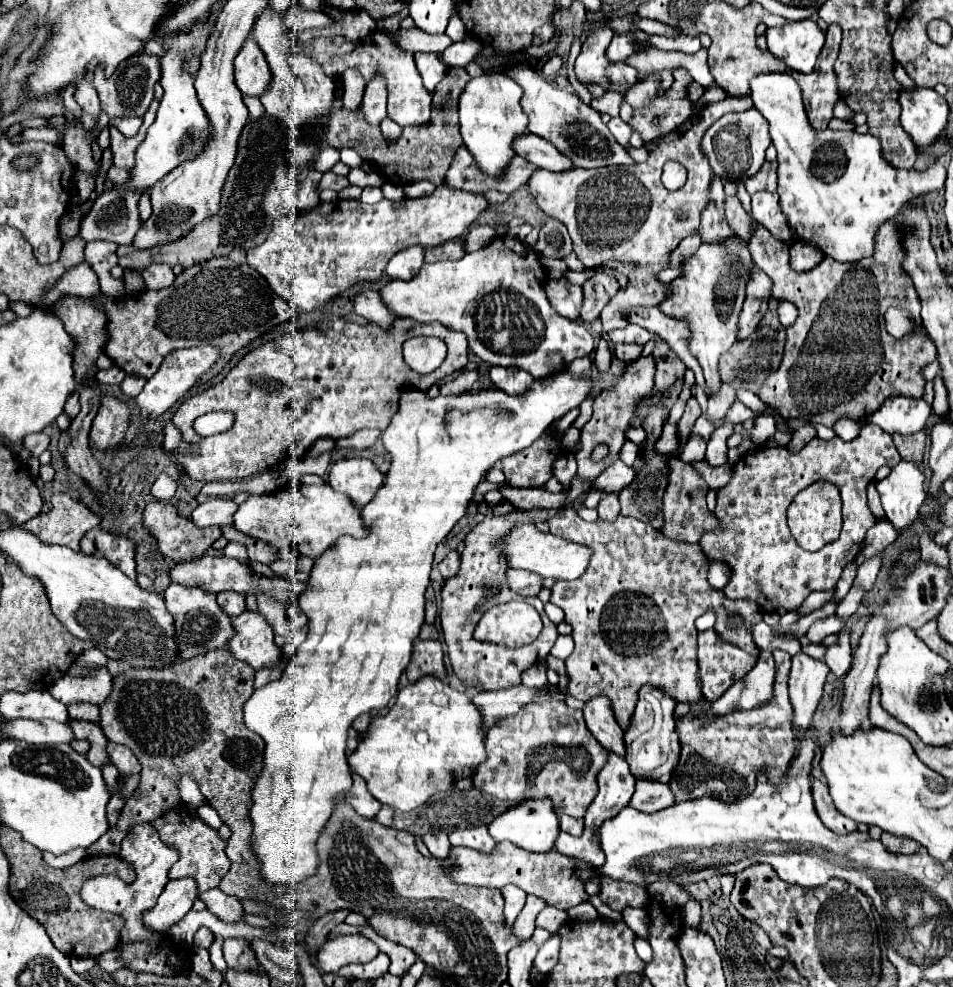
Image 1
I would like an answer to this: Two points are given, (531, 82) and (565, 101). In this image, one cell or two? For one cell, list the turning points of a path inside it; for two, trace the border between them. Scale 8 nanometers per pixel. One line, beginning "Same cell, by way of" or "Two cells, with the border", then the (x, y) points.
Same cell, by way of (536, 83)

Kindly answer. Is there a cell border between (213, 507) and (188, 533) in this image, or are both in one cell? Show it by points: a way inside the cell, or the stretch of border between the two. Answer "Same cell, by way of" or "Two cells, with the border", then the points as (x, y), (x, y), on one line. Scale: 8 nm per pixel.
Two cells, with the border (189, 518), (192, 519), (192, 522), (199, 527), (222, 527)

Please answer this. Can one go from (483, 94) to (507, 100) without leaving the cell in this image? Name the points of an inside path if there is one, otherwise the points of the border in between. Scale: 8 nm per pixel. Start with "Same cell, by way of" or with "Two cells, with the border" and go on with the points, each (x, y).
Same cell, by way of (495, 97)

